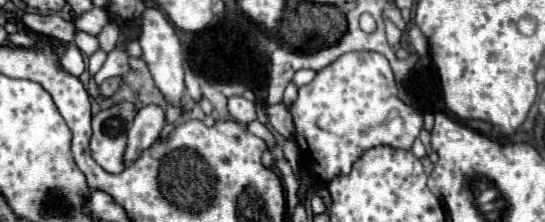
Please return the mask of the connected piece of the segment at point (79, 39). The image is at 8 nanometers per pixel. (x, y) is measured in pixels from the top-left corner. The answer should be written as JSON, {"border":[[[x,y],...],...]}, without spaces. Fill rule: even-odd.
{"border":[[[77,30],[77,32],[75,32],[75,44],[77,44],[79,50],[81,50],[83,54],[87,54],[87,56],[91,56],[91,54],[99,48],[97,38],[91,36],[91,34],[87,34],[87,32],[83,32],[83,30]]]}

